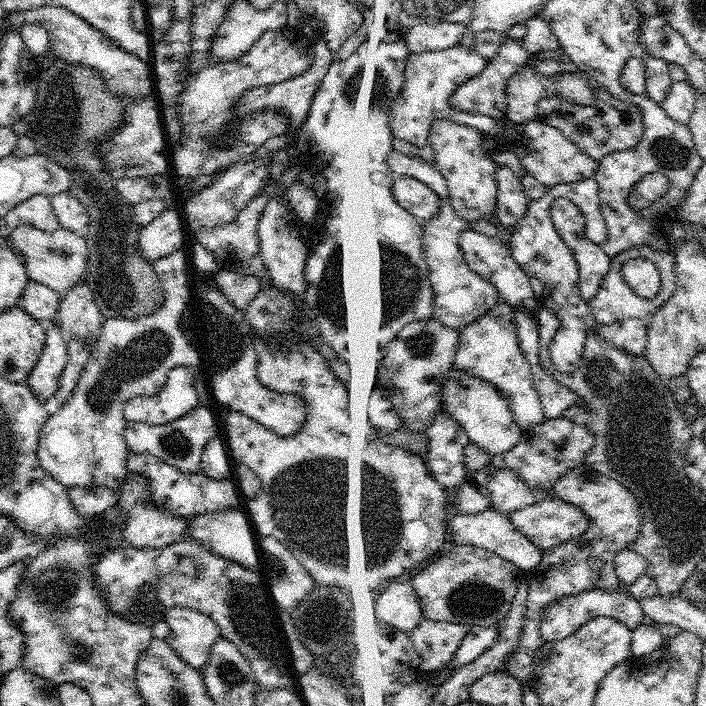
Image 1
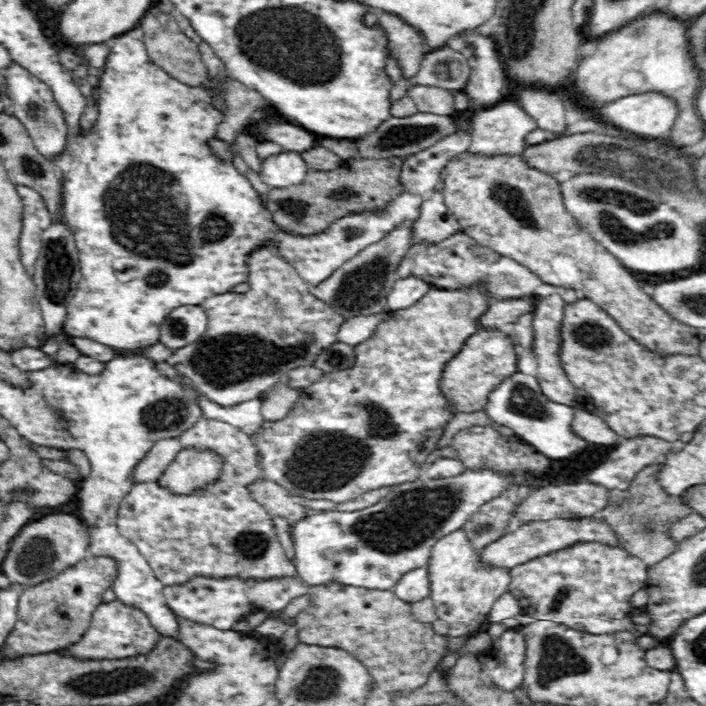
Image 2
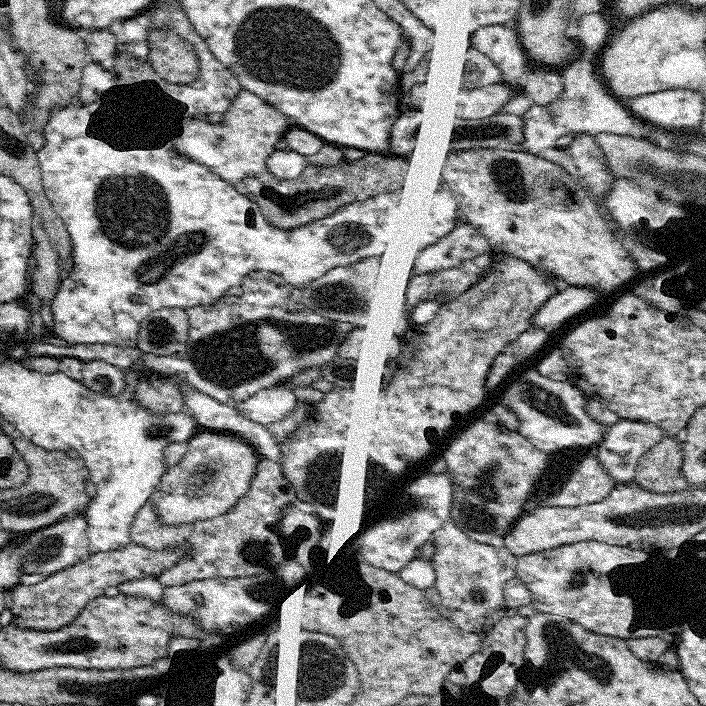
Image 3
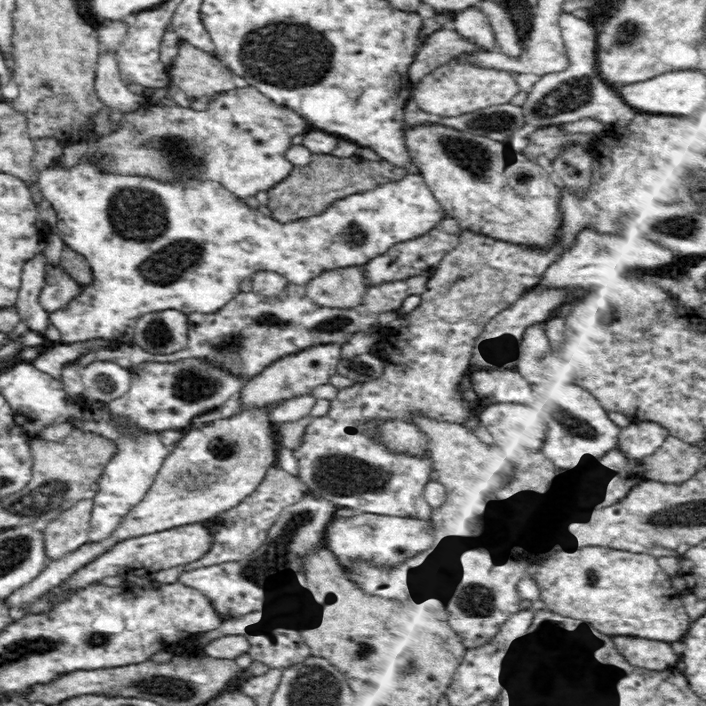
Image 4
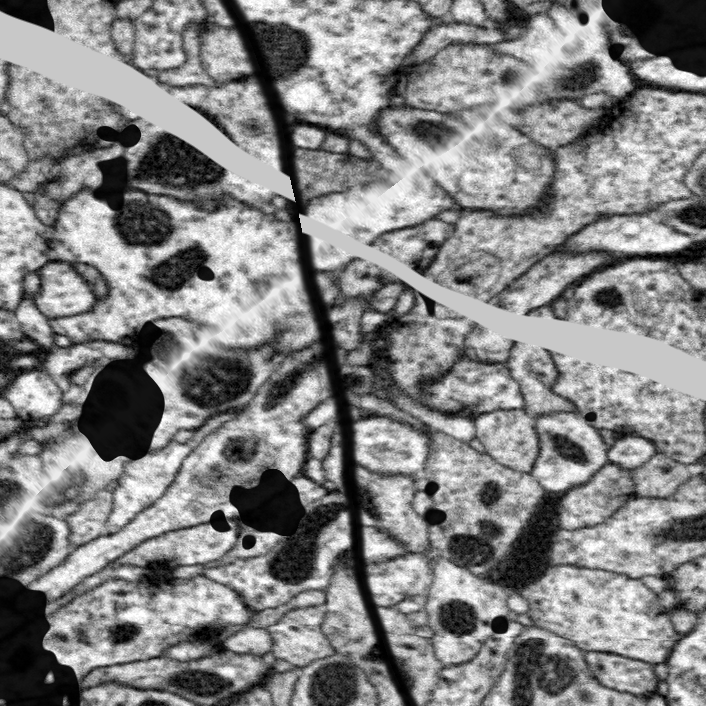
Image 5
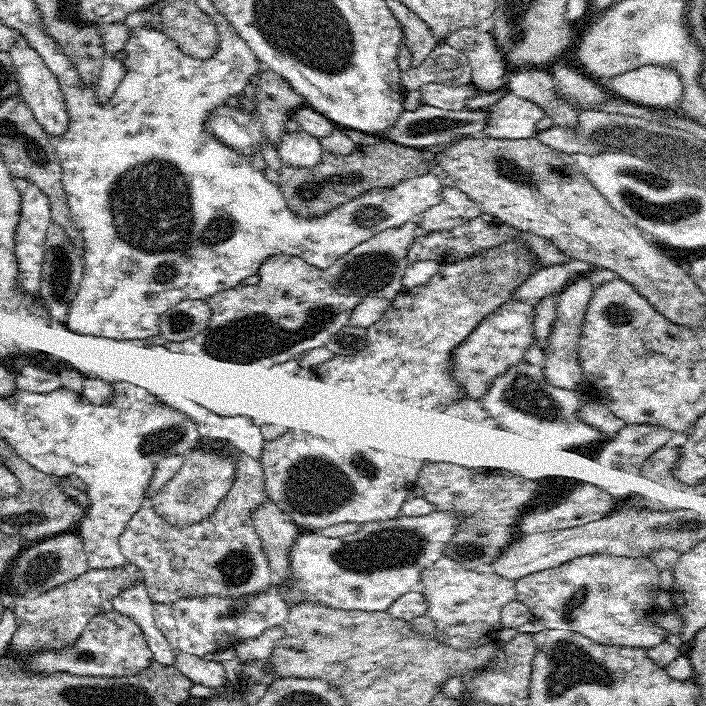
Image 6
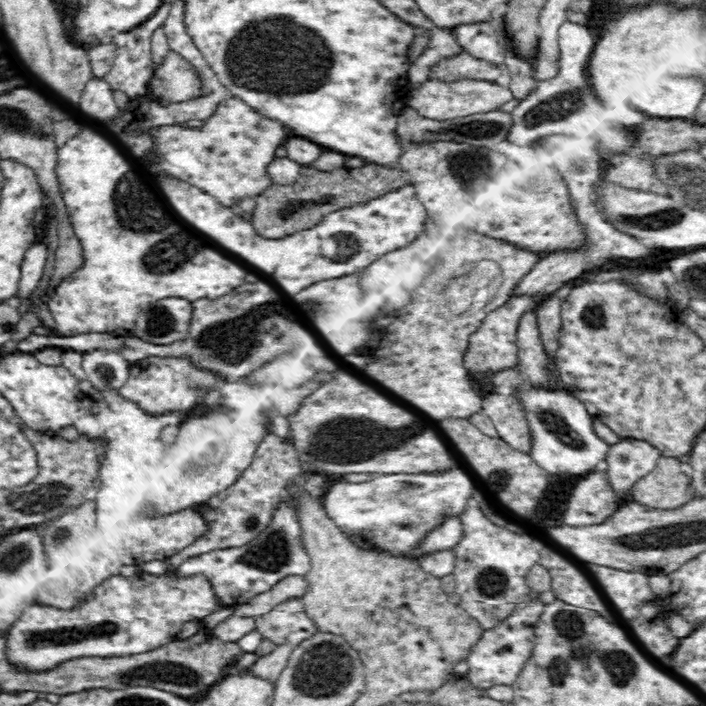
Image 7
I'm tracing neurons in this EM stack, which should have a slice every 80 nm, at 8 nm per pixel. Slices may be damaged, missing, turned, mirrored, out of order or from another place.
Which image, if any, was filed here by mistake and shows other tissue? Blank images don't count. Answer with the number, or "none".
1

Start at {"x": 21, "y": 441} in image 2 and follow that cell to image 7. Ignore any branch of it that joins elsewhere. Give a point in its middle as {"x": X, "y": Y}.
{"x": 67, "y": 476}

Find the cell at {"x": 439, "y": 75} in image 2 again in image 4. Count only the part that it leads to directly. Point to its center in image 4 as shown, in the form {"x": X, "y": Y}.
{"x": 544, "y": 53}

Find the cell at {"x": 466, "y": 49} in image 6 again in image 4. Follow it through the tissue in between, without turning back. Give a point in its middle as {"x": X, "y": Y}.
{"x": 471, "y": 24}

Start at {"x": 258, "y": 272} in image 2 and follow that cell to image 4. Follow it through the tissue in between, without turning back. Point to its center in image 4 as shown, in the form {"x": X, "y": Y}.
{"x": 277, "y": 319}

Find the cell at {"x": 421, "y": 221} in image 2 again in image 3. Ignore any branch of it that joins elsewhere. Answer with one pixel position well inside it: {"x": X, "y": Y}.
{"x": 466, "y": 243}

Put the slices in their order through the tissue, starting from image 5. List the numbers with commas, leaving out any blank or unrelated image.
5, 4, 7, 3, 6, 2

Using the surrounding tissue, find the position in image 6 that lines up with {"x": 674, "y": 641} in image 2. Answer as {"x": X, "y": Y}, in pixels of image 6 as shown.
{"x": 693, "y": 650}

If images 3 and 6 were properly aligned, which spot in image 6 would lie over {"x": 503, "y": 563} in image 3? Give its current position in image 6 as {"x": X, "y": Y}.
{"x": 503, "y": 585}

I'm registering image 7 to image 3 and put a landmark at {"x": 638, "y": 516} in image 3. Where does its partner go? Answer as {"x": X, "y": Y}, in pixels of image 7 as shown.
{"x": 634, "y": 538}

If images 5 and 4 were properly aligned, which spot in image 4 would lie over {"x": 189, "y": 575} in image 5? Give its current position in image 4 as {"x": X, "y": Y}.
{"x": 170, "y": 579}

